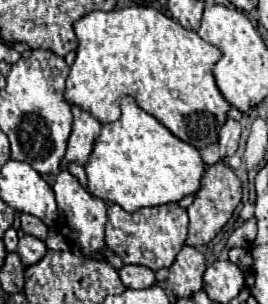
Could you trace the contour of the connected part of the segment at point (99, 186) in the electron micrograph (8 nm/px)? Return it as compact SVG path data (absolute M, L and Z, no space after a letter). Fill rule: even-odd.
M124 97L120 109L120 119L102 127L84 167L88 191L98 199L118 203L126 211L156 207L180 201L186 195L196 195L206 169L200 151L172 135L156 117L140 109L132 97Z

